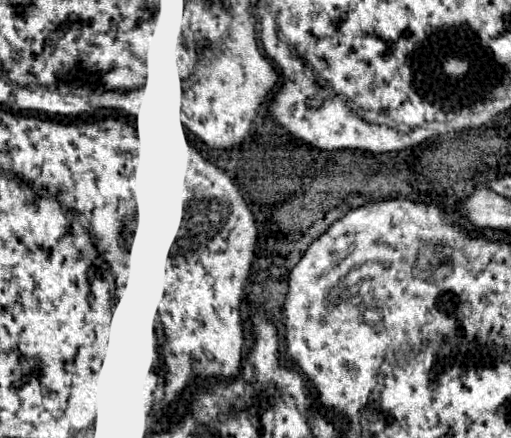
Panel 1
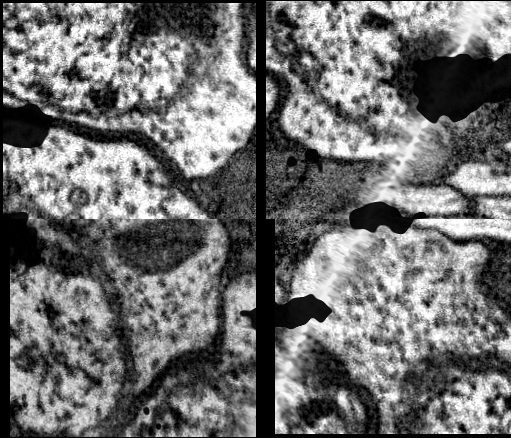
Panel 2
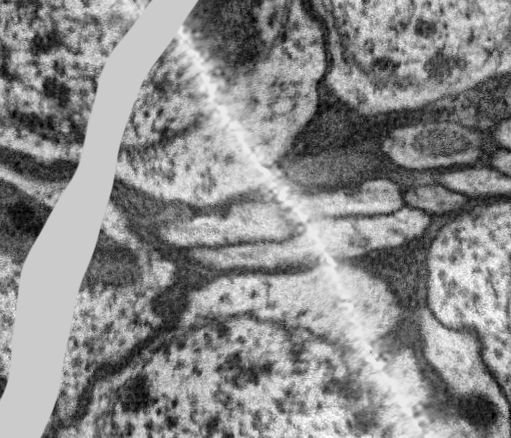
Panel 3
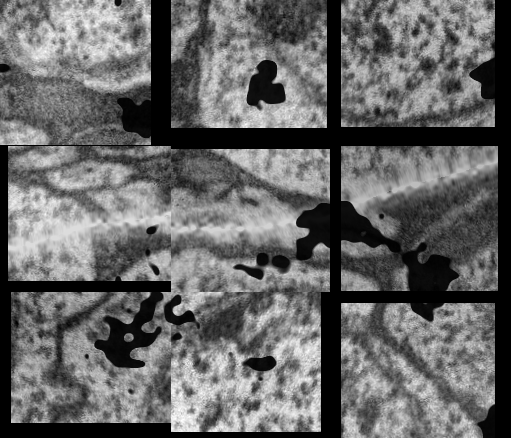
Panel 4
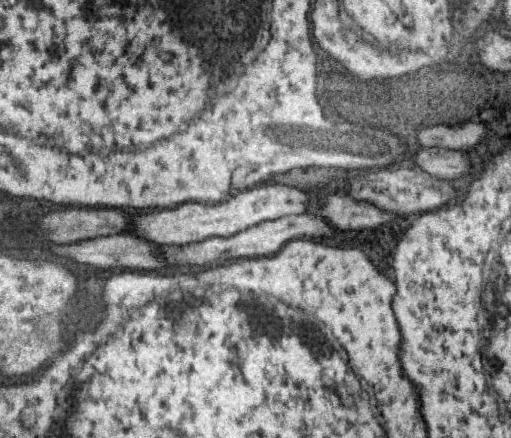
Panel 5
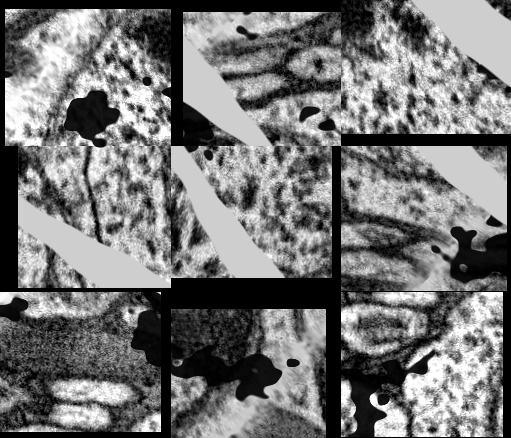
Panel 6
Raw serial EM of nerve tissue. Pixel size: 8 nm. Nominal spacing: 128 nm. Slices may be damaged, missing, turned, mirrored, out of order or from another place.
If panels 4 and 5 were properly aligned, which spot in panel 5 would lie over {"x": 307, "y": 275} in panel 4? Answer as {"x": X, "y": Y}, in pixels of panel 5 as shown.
{"x": 202, "y": 279}

